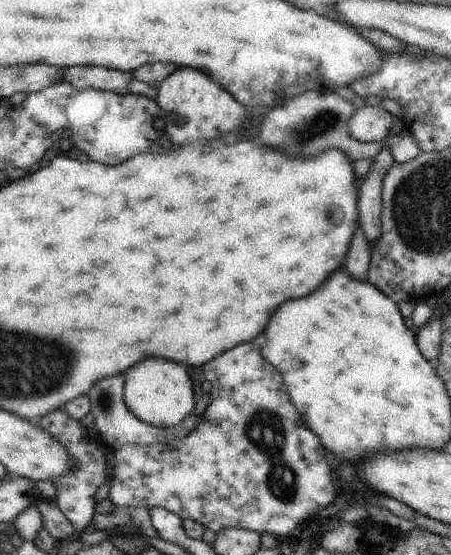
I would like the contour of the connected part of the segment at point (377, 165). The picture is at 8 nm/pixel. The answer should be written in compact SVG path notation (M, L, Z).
M383 148L374 157L372 166L357 191L357 209L370 249L375 245L375 239L381 235L382 189L385 177L394 163L391 151Z

